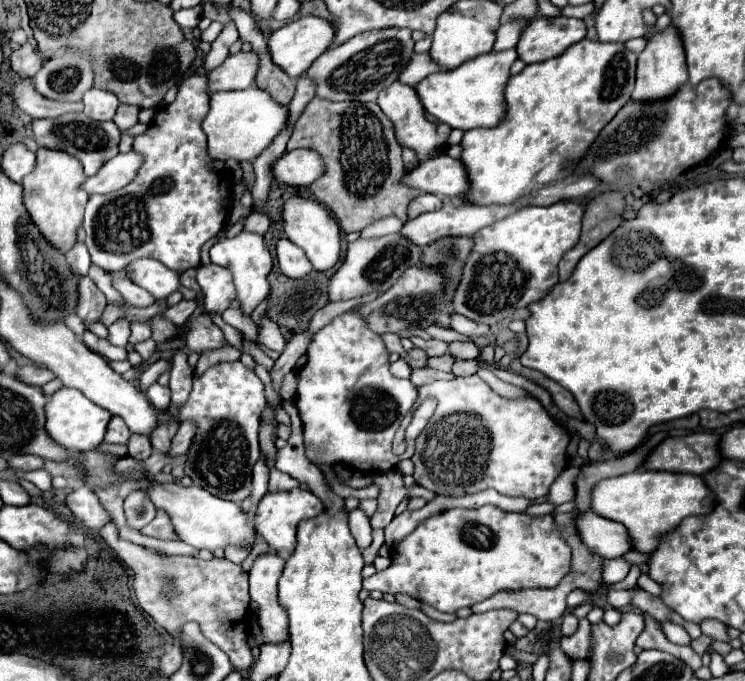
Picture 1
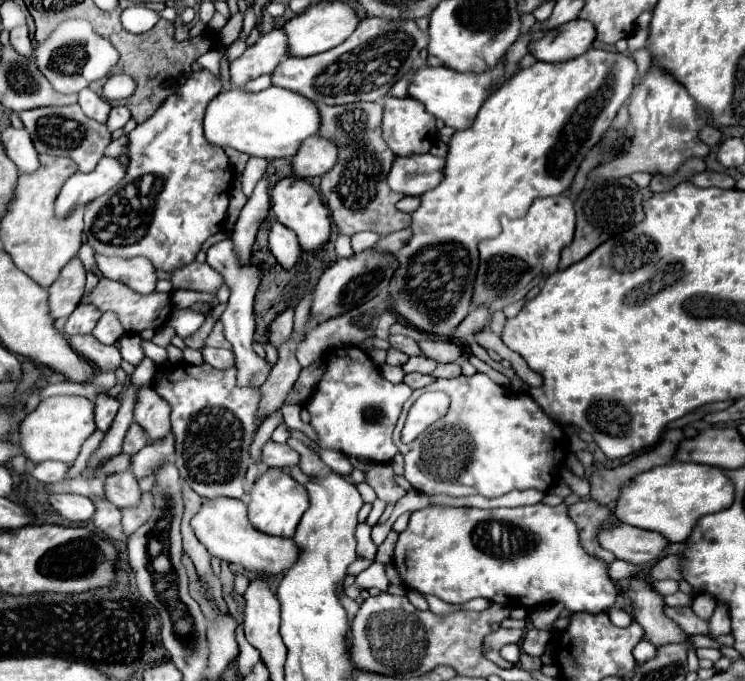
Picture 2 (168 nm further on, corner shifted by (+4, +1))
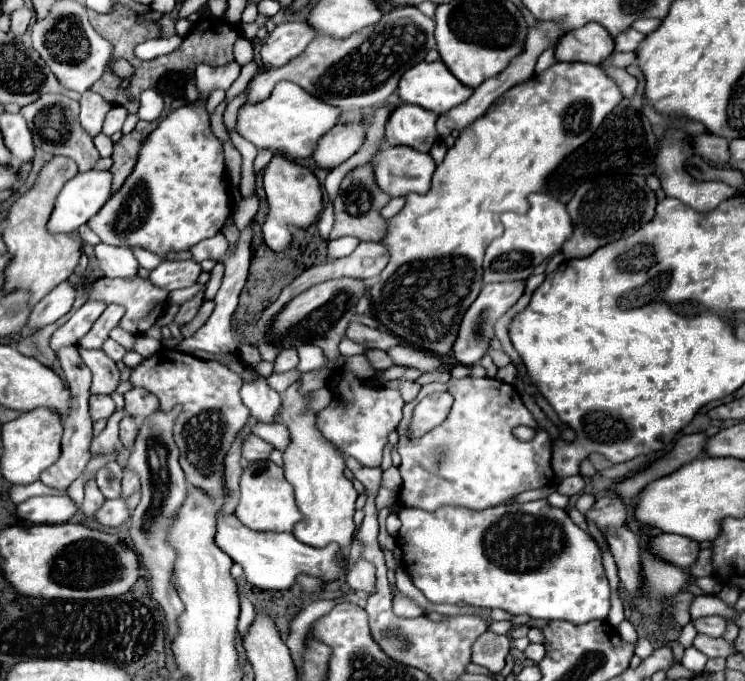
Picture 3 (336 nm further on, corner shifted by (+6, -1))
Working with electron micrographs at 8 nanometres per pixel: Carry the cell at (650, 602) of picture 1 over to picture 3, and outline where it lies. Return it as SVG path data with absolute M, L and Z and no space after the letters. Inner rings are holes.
M700 617L694 621L694 627L698 633L708 635L708 637L722 637L726 629L726 619L724 617Z

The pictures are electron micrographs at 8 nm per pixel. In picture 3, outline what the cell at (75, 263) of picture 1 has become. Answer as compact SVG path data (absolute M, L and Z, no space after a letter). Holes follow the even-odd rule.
M62 281L38 305L32 307L28 327L46 327L48 323L54 323L72 309L74 299L76 299L76 283Z

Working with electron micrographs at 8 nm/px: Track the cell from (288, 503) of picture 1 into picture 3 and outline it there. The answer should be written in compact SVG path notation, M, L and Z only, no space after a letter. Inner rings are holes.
M266 461L250 463L240 477L240 503L236 507L236 517L254 531L292 531L296 521L300 519L300 511L296 507L294 491L284 477L284 469Z

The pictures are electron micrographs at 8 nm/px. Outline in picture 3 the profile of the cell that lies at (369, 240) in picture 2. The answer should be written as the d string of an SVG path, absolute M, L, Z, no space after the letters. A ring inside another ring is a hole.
M342 237L342 239L336 239L336 241L328 241L328 255L338 259L338 257L344 257L348 253L352 253L356 249L358 241L354 237Z

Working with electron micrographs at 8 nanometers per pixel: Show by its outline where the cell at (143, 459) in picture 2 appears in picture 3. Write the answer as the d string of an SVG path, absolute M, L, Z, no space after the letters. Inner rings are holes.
M124 469L124 479L122 479L122 497L126 499L130 493L138 491L140 489L140 481L138 481L138 475L132 471L132 469Z

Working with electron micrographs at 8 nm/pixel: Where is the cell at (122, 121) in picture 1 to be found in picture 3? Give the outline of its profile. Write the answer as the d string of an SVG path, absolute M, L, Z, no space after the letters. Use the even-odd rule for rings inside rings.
M114 105L114 107L108 111L108 115L106 115L106 121L104 121L104 129L102 129L102 133L108 135L108 137L114 135L116 131L122 129L126 117L128 117L128 111L126 111L124 107L120 107L120 105Z

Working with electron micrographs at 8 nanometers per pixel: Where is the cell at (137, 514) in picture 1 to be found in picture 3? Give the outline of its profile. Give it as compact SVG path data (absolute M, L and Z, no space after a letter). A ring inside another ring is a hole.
M112 461L110 465L106 465L98 471L96 483L98 483L98 489L102 491L102 495L106 499L122 497L122 491L120 491L122 489L122 471L124 469L116 461Z

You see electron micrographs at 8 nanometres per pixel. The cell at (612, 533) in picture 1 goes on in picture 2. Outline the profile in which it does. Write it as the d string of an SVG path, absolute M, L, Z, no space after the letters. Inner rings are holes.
M618 523L608 531L600 531L598 541L618 559L634 565L656 563L662 557L664 549L670 545L670 541L656 531L638 529L624 523Z

